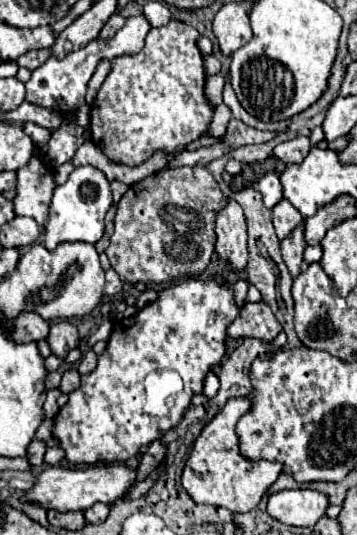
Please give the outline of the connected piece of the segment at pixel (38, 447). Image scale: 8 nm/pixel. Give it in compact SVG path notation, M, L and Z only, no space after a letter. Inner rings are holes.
M33 440L33 442L27 446L25 458L29 460L31 466L41 466L41 464L43 464L43 454L45 454L45 442Z

